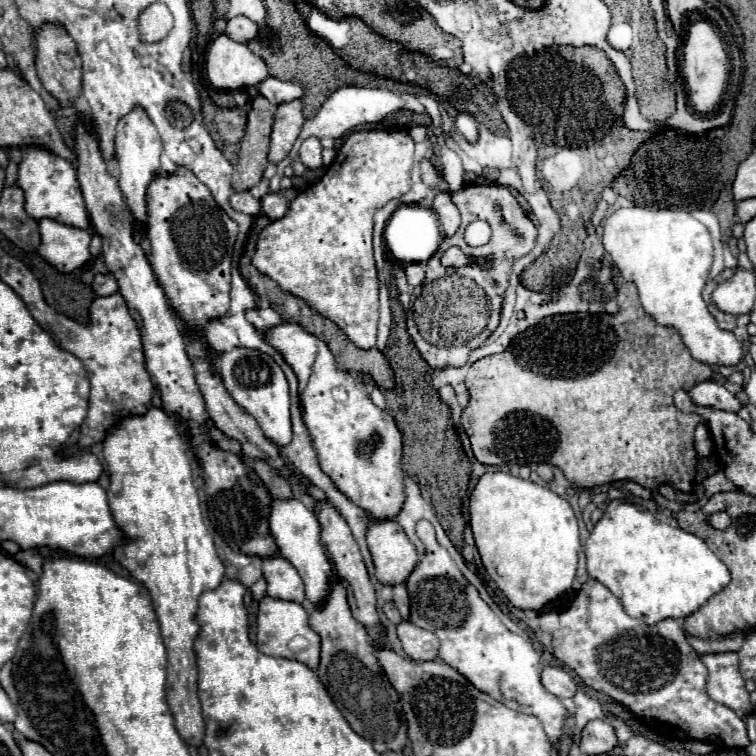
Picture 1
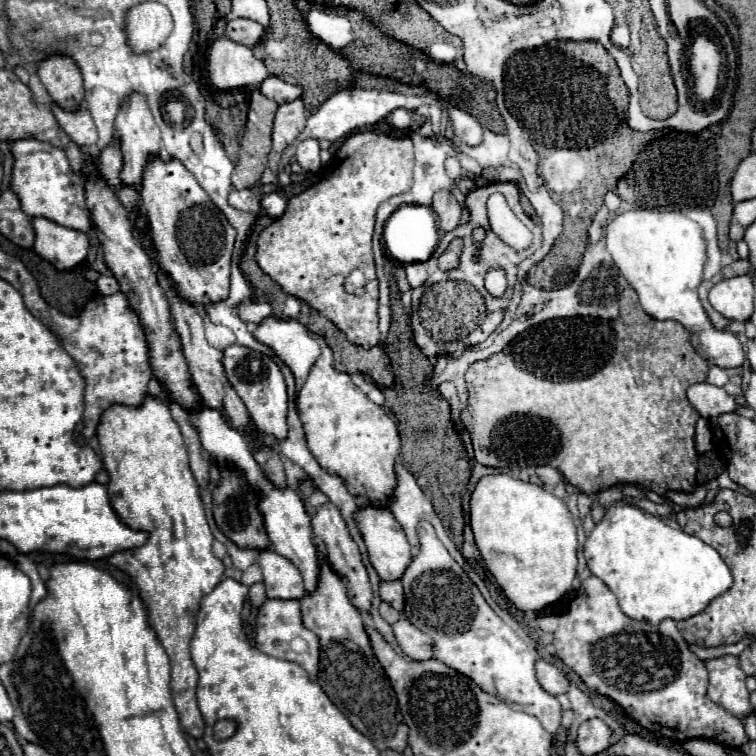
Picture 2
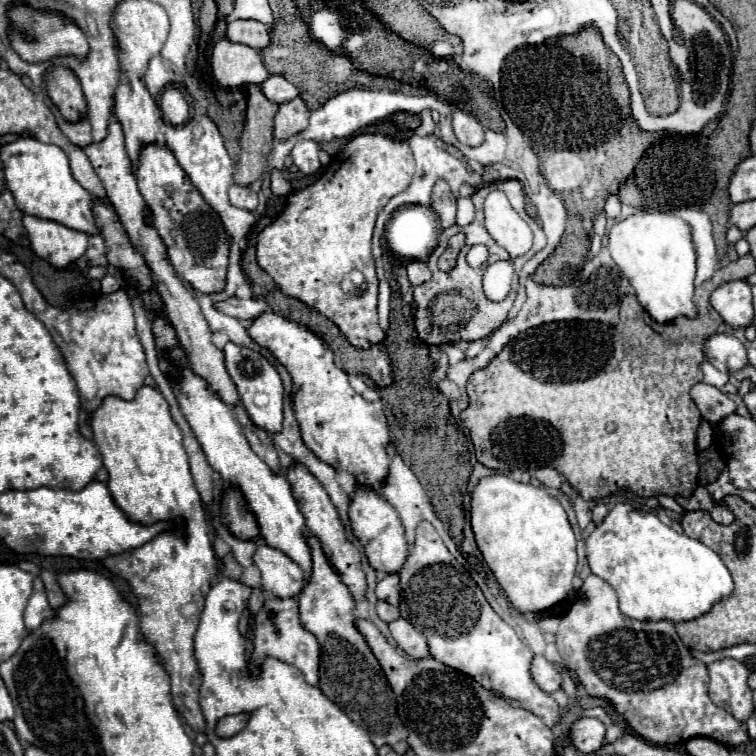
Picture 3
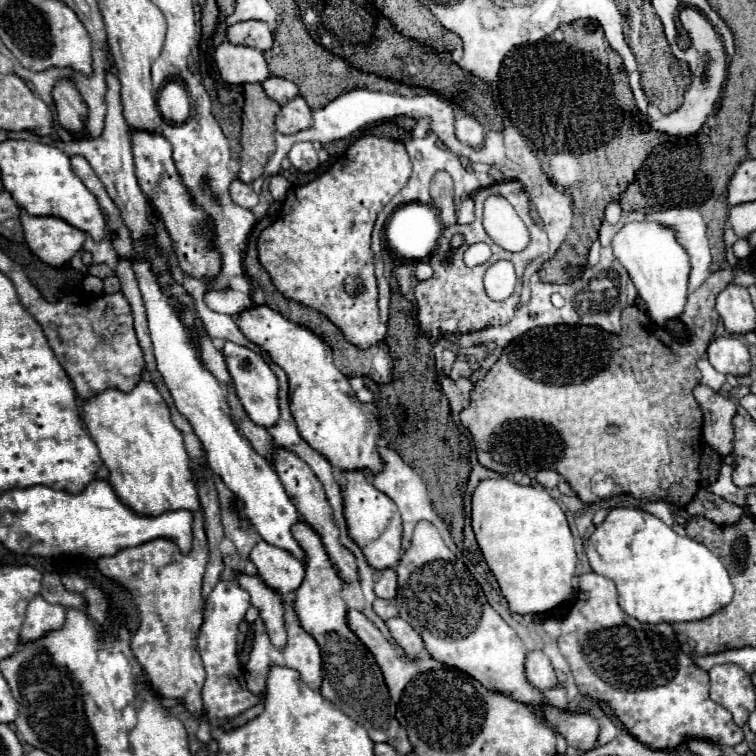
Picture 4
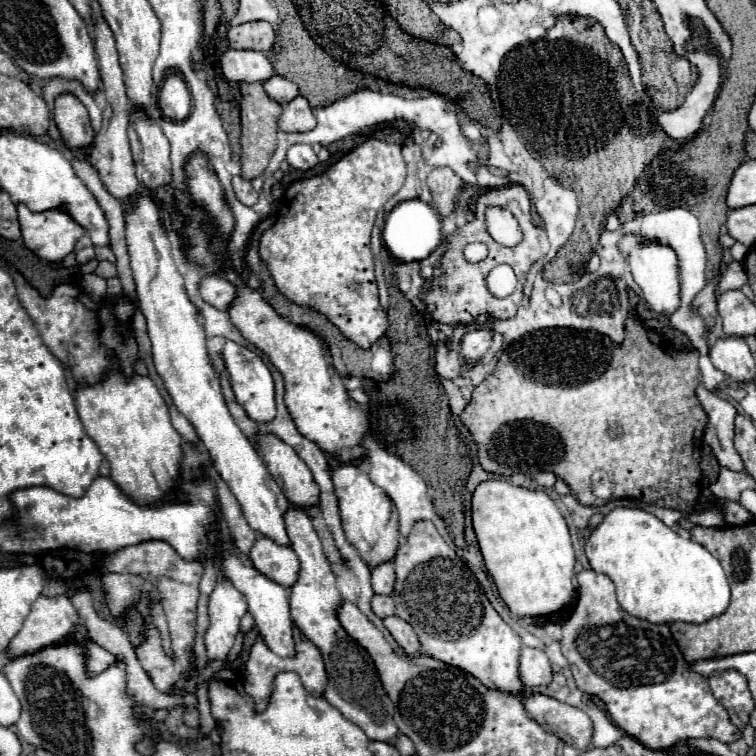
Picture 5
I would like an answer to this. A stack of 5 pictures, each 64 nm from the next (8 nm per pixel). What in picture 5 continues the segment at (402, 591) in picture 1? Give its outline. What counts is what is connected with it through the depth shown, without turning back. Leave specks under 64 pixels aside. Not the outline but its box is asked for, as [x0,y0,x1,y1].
[372,562,396,594]

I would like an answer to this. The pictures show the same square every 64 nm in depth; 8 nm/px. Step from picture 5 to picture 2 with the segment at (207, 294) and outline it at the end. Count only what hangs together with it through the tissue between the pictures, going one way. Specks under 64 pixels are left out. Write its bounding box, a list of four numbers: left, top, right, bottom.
[238,302,274,326]

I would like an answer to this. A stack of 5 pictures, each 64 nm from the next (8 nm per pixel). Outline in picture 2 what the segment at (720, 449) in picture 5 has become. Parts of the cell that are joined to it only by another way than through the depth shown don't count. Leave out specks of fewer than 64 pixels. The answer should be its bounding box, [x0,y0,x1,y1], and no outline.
[686,382,736,418]

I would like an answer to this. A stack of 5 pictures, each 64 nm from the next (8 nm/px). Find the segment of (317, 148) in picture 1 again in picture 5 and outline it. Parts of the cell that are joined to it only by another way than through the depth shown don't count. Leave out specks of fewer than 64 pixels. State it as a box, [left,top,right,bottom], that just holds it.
[286,144,318,170]

